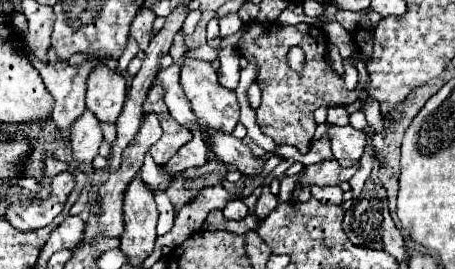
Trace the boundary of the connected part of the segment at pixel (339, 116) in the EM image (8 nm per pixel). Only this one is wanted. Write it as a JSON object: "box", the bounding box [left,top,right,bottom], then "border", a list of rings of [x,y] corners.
{"box":[328,106,348,126],"border":[[[344,106],[328,108],[328,124],[348,126],[348,112],[346,112],[346,108],[344,108]]]}

